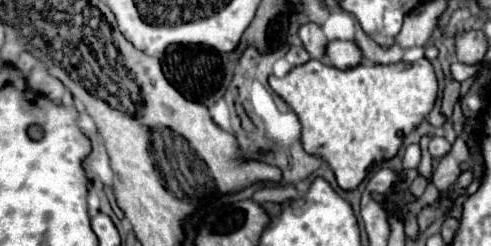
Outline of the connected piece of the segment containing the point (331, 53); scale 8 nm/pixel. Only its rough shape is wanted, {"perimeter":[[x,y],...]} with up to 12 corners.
{"perimeter":[[332,40],[326,56],[334,68],[360,64],[362,54],[354,42]]}

